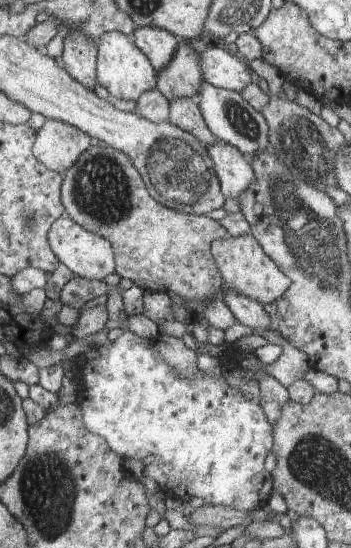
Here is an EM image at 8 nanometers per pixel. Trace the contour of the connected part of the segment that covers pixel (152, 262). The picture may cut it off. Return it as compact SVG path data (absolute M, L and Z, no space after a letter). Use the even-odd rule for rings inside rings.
M95 143L71 166L63 177L61 197L66 214L91 233L102 235L113 243L116 254L115 272L128 278L144 291L166 291L185 302L206 302L222 292L224 280L213 255L213 242L228 236L228 229L210 216L186 214L158 202L146 186L134 161L113 146Z

